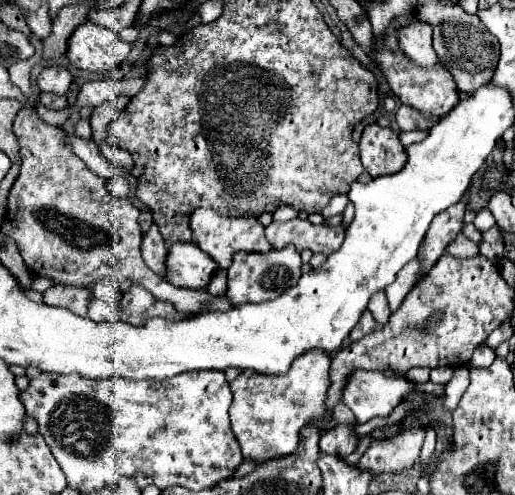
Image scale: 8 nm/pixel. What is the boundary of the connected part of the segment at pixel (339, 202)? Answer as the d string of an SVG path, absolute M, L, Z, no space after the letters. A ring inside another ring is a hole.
M335 195L331 201L329 201L329 205L327 205L327 209L321 213L325 219L329 219L329 217L333 217L333 215L341 215L343 211L345 211L345 207L347 207L347 203L349 203L349 199L347 199L347 195Z

